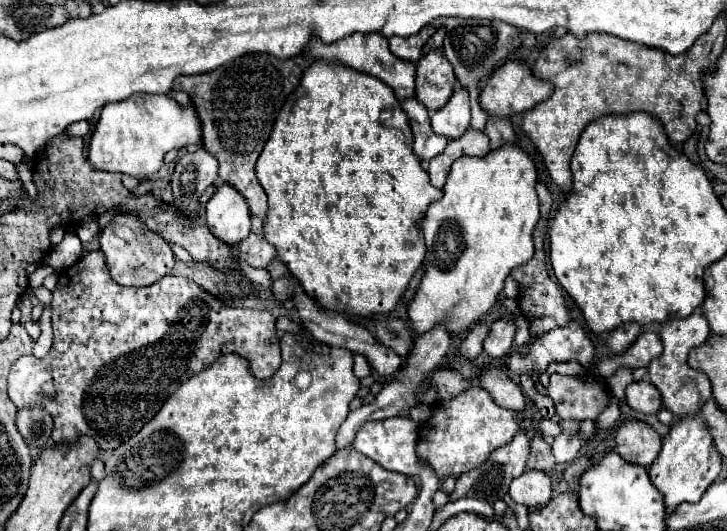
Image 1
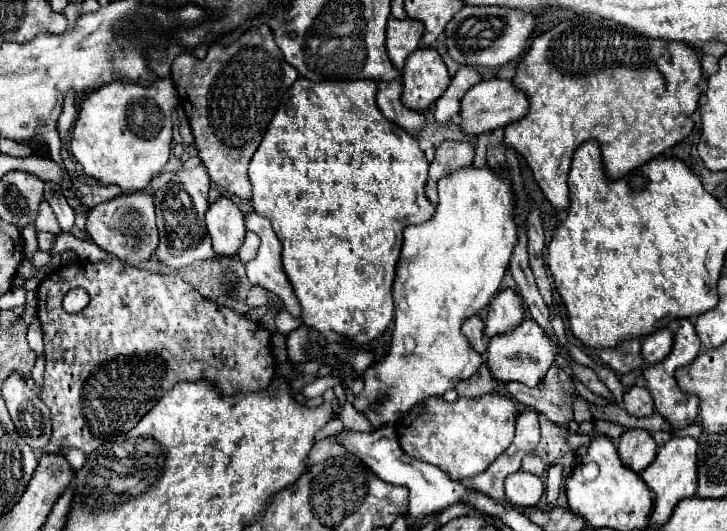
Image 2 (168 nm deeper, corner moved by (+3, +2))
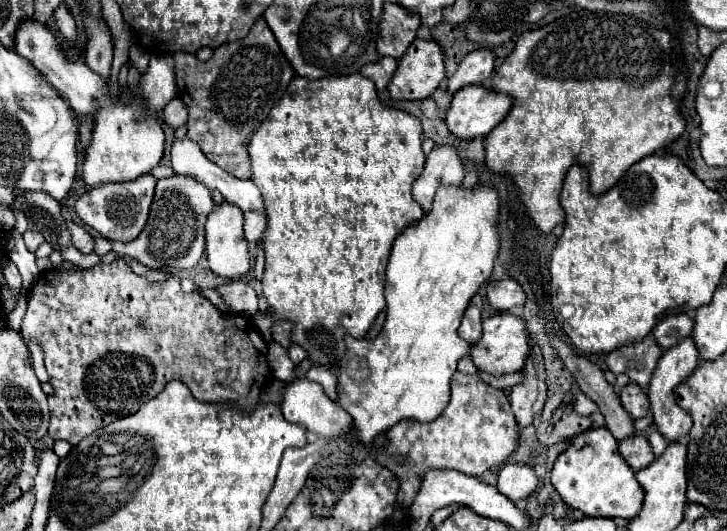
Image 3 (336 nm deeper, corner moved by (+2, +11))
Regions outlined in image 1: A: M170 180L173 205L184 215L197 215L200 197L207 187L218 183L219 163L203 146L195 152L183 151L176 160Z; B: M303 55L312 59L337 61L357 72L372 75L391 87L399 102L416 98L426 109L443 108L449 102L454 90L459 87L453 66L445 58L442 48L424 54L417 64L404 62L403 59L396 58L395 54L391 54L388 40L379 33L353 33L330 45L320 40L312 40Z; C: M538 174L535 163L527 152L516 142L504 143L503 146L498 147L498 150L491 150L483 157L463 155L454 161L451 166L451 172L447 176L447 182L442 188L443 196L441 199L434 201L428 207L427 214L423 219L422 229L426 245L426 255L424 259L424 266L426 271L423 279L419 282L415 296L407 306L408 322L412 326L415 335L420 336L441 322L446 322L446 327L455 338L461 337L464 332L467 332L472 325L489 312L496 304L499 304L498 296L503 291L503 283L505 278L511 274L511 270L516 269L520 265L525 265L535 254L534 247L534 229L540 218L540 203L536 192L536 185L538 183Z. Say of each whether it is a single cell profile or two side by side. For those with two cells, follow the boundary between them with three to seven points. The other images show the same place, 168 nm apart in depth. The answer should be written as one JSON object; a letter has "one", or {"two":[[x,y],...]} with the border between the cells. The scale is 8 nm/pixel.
{"A":"one","B":{"two":[[416,64],[414,80],[414,93],[416,97]]},"C":"one"}

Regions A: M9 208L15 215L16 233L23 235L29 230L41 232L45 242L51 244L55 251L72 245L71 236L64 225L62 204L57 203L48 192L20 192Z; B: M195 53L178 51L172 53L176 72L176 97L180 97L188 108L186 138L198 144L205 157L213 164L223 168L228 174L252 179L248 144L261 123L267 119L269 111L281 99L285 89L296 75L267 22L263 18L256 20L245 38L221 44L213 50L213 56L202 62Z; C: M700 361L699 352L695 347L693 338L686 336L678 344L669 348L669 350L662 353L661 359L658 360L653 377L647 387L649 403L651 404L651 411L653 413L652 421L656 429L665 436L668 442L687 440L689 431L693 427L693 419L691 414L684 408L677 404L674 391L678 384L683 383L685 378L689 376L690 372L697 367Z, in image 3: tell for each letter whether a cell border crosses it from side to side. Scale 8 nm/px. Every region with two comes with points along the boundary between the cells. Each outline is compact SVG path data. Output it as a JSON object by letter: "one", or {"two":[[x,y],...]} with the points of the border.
{"A":"one","B":"one","C":"one"}

